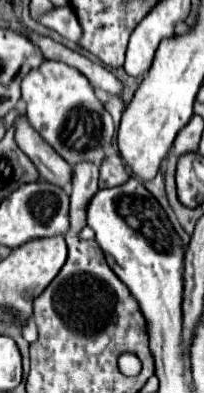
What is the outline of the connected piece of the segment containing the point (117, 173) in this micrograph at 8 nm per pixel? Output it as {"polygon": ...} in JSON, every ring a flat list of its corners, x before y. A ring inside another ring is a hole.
{"polygon":[[109,155,99,169,99,189,123,185,129,179,129,173,119,155]]}

